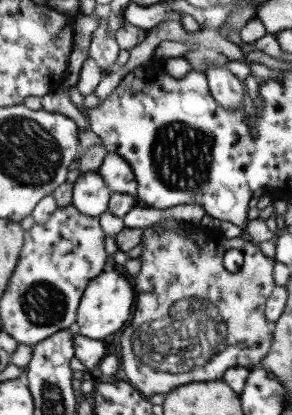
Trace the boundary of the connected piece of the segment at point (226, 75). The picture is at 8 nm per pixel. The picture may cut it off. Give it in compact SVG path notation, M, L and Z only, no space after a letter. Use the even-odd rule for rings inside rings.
M209 66L203 73L209 94L220 107L228 110L243 107L241 81L225 66Z

